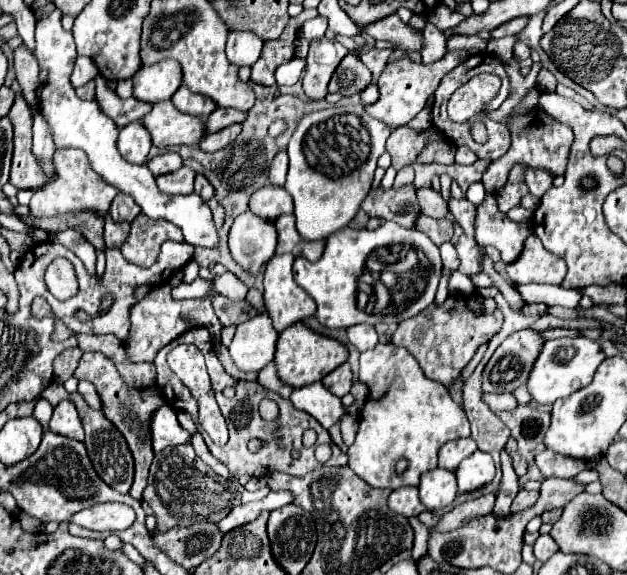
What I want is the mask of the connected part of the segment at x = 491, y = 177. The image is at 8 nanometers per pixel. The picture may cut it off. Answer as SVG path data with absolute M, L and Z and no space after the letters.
M509 60L507 62L507 74L511 78L511 94L501 104L499 110L495 110L495 112L489 114L489 118L491 120L497 120L497 122L505 122L509 126L511 146L509 146L509 150L501 158L497 158L495 162L491 162L489 168L485 170L483 184L485 184L485 190L487 192L497 192L499 188L503 188L503 184L507 182L507 174L509 174L509 170L515 164L525 164L529 168L547 170L547 172L551 172L555 176L563 176L563 172L565 172L565 166L567 166L567 160L569 160L569 150L571 150L571 144L573 144L573 130L567 124L561 124L561 122L553 120L549 114L545 114L539 108L535 108L535 110L531 108L529 112L525 112L525 116L519 116L517 114L521 100L536 85L537 76L541 67L540 63L534 63L531 67L531 72L526 76L521 76L519 74L519 64L515 60Z

